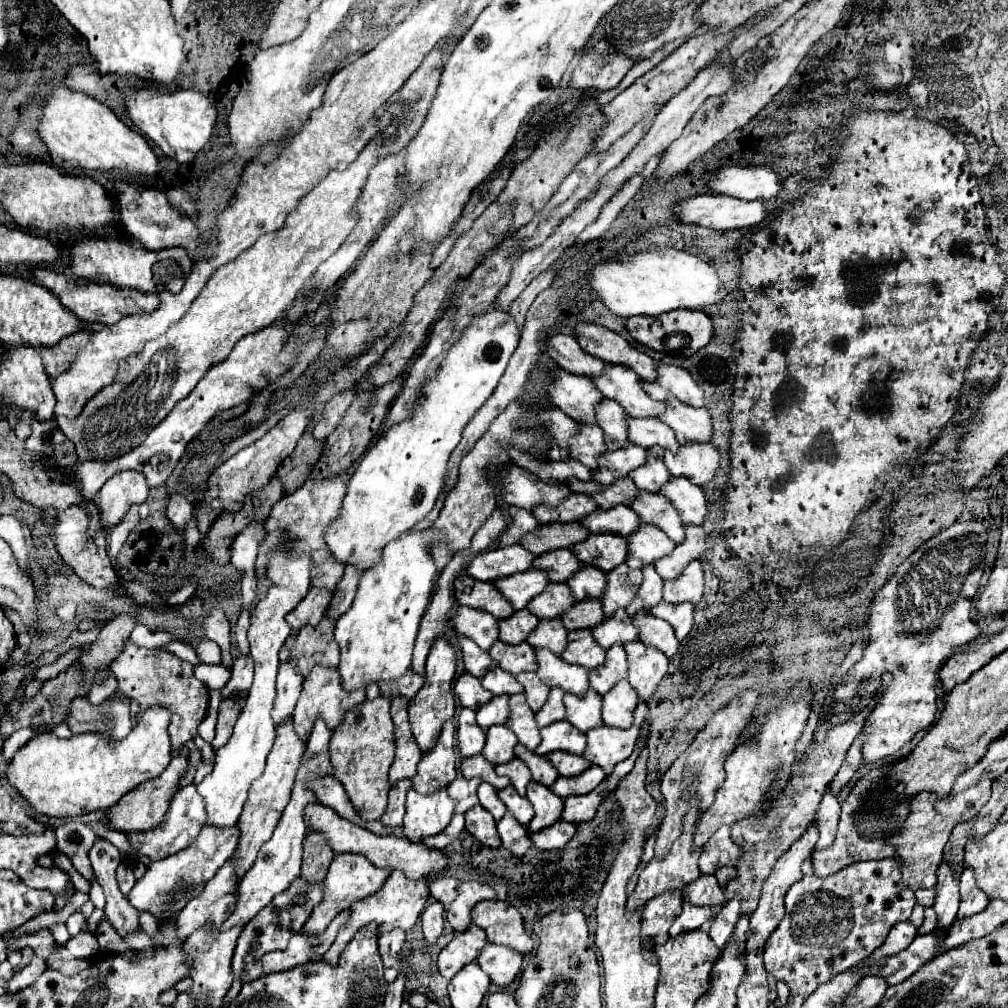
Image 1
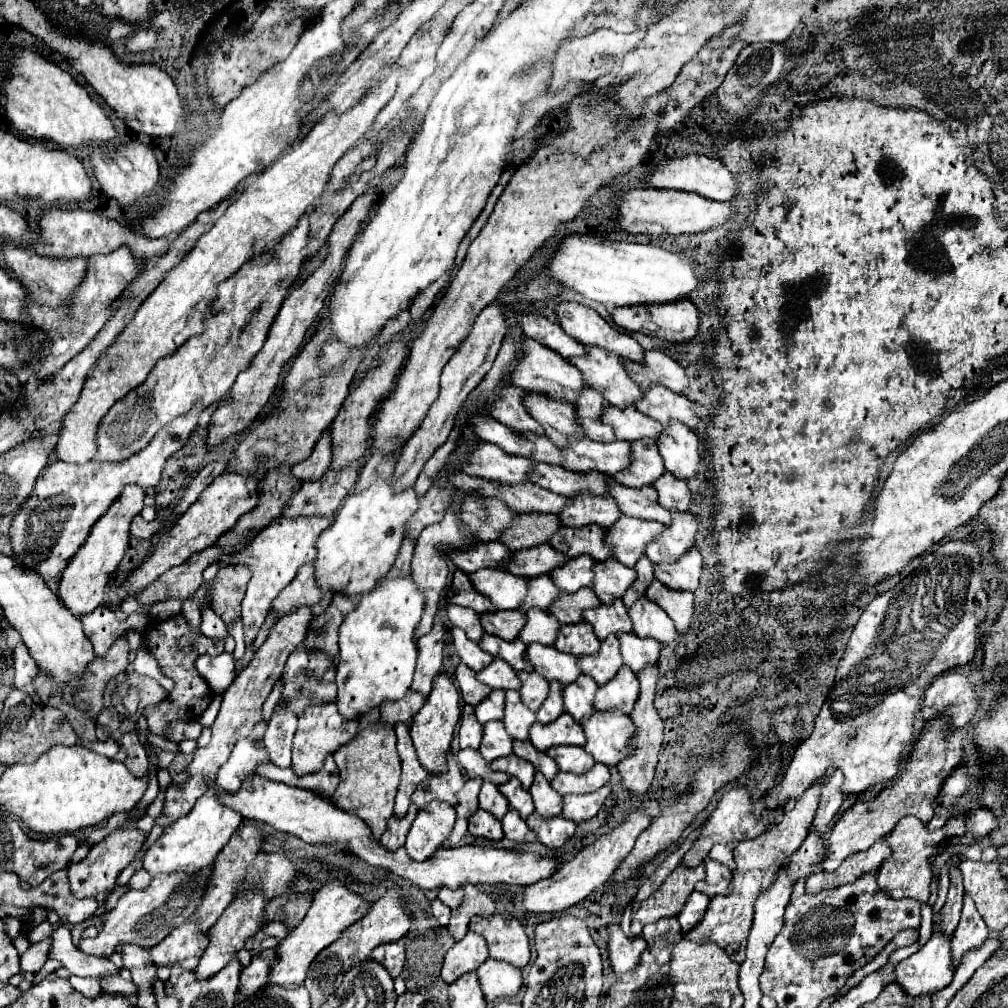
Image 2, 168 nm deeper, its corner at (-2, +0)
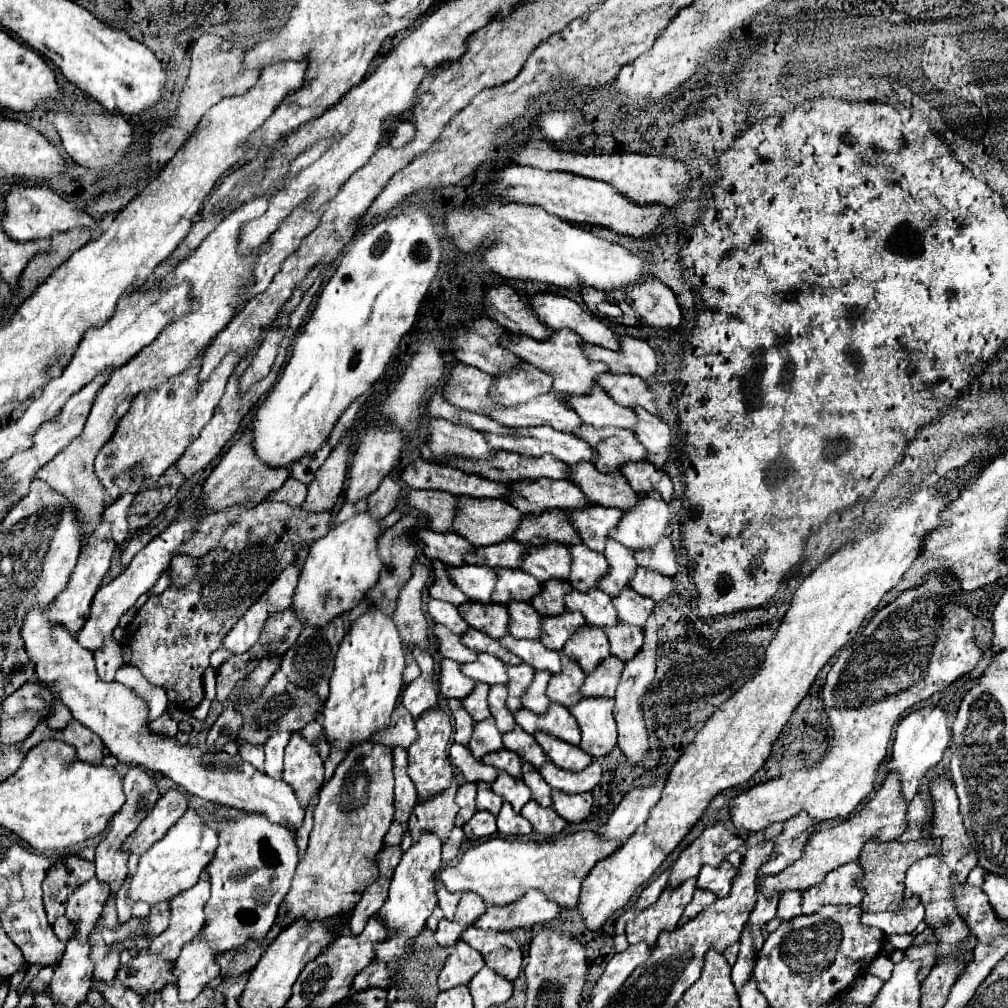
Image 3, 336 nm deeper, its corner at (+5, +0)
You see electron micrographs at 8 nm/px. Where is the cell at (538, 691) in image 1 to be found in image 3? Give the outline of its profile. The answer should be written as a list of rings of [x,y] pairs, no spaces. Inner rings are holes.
[[[525,663],[513,665],[513,667],[507,667],[507,675],[509,675],[509,681],[507,681],[507,689],[509,689],[507,709],[511,713],[515,713],[517,709],[521,709],[521,695],[525,693],[525,689],[533,681],[533,667],[525,665]]]

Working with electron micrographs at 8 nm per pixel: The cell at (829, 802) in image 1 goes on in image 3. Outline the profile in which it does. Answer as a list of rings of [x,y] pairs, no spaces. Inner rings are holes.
[[[789,891],[779,899],[779,907],[777,907],[777,917],[781,921],[789,921],[791,917],[801,915],[801,893],[797,891]]]

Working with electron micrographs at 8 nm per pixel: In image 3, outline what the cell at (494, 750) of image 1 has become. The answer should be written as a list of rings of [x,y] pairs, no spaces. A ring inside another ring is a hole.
[[[493,717],[475,723],[475,727],[473,727],[473,737],[471,737],[471,741],[469,741],[469,749],[471,749],[471,753],[473,753],[475,759],[481,759],[483,755],[487,755],[487,753],[491,753],[491,751],[503,749],[501,733],[497,731]]]

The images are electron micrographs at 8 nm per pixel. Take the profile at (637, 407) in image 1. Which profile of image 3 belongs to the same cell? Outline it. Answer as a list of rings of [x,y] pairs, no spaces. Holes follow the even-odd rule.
[[[569,329],[553,331],[549,341],[535,341],[525,335],[513,335],[513,341],[509,341],[509,349],[517,353],[517,357],[525,357],[527,363],[535,365],[543,373],[549,373],[553,377],[553,389],[557,393],[585,393],[593,383],[595,377],[603,371],[607,371],[607,365],[593,363],[583,355],[583,349],[579,347],[581,337]]]

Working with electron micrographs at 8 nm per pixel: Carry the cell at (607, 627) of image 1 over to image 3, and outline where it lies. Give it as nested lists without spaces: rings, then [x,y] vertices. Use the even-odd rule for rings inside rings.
[[[589,589],[589,593],[573,591],[565,597],[567,611],[581,611],[591,627],[605,629],[619,623],[617,613],[611,605],[611,597],[599,589]]]

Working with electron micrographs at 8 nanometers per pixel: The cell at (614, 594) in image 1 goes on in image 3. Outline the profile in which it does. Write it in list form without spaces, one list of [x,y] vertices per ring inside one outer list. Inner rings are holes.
[[[569,545],[573,557],[573,569],[569,573],[569,583],[577,591],[587,591],[597,587],[599,581],[607,575],[607,559],[603,553],[591,551],[585,545]]]

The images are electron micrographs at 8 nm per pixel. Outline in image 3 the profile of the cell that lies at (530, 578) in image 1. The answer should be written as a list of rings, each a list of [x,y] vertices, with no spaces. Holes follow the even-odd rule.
[[[461,565],[461,567],[447,567],[447,569],[449,569],[449,577],[457,581],[457,587],[469,599],[475,599],[481,603],[491,601],[491,593],[497,583],[497,575],[493,569],[481,567],[481,565]]]

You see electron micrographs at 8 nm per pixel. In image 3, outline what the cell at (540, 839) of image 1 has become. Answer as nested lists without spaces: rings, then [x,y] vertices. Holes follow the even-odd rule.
[[[533,799],[521,809],[521,815],[531,821],[531,825],[533,825],[535,831],[539,831],[539,833],[543,833],[547,837],[561,833],[565,829],[565,825],[567,825],[563,821],[563,817],[559,817],[555,813],[553,807],[541,809],[541,805],[537,805],[537,801],[533,801]]]

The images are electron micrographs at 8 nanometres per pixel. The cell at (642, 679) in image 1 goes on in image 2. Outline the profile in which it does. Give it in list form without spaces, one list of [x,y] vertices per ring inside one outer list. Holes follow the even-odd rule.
[[[624,633],[620,639],[620,651],[624,663],[638,675],[648,665],[656,665],[660,659],[662,645],[652,639],[640,639],[634,633]]]

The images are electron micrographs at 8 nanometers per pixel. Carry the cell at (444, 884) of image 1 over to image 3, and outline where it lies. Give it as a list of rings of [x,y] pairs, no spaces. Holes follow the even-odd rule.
[[[441,887],[437,891],[437,895],[439,895],[439,907],[445,913],[445,919],[451,919],[455,915],[455,909],[457,909],[457,903],[459,903],[461,893],[449,893],[445,887]]]

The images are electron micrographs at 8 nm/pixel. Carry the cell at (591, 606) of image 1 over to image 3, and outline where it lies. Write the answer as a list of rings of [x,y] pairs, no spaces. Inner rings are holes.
[[[543,581],[541,593],[533,597],[531,605],[541,615],[559,615],[565,611],[565,595],[571,591],[571,585],[567,581]]]

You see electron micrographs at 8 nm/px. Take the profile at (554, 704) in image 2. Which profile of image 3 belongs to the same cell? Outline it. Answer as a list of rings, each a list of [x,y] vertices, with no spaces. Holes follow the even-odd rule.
[[[541,669],[535,671],[533,685],[525,691],[525,697],[521,697],[521,703],[523,703],[525,709],[529,709],[533,713],[545,713],[547,711],[547,707],[551,703],[549,697],[547,697],[547,693],[545,693],[549,677],[551,677],[551,673],[545,673]]]

